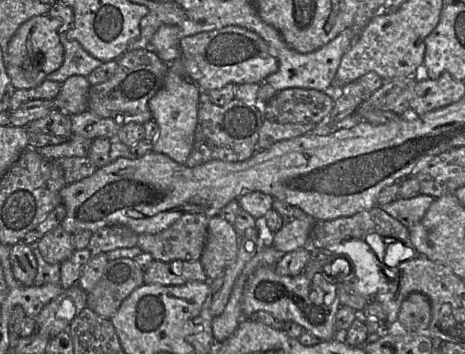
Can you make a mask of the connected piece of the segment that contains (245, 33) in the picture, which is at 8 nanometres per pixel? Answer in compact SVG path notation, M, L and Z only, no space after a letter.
M229 25L184 37L180 40L180 49L189 79L205 92L220 89L229 83L262 83L267 76L278 70L278 61L270 54L266 41L257 33L240 26Z

